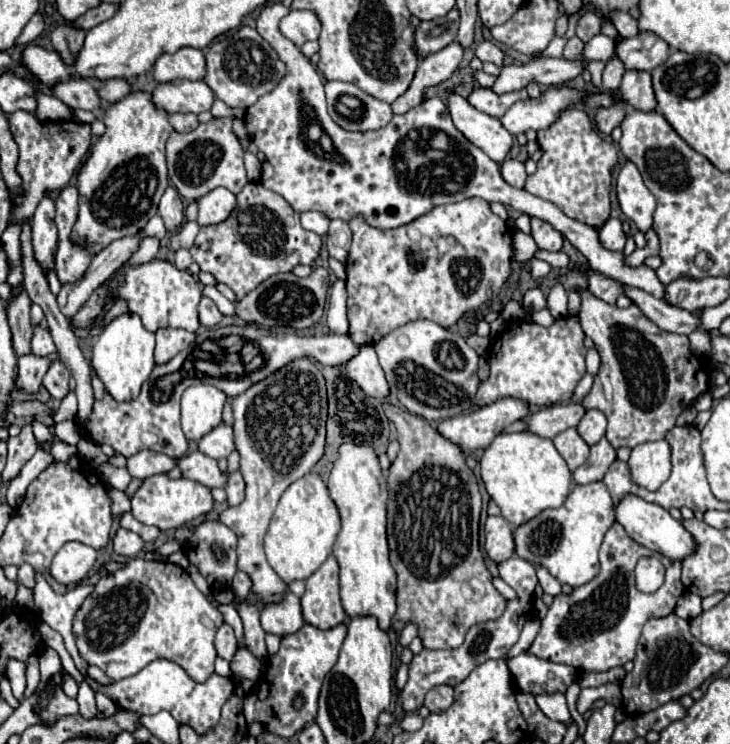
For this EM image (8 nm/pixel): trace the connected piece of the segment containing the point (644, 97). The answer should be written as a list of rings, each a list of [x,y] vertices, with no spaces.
[[[625,71],[621,81],[621,99],[639,111],[655,111],[657,101],[649,71]]]

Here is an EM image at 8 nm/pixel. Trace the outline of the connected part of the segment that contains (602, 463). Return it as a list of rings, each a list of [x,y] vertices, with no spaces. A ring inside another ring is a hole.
[[[601,439],[597,445],[591,447],[591,455],[589,459],[573,471],[573,481],[577,485],[587,485],[587,483],[595,483],[601,481],[603,475],[607,473],[609,465],[615,461],[615,449],[609,445],[607,439]]]

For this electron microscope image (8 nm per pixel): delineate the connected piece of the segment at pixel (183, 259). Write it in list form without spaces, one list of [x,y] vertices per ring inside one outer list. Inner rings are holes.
[[[180,249],[175,253],[174,263],[178,269],[187,270],[192,262],[189,250]]]

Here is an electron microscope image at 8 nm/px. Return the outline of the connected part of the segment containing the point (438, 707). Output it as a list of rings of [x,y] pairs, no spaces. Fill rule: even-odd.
[[[439,685],[439,687],[433,687],[427,697],[425,697],[425,707],[431,711],[431,713],[441,713],[445,709],[449,709],[449,705],[453,703],[453,689],[451,687],[445,687],[445,685]]]

